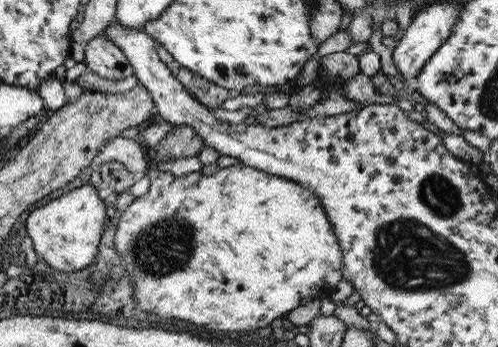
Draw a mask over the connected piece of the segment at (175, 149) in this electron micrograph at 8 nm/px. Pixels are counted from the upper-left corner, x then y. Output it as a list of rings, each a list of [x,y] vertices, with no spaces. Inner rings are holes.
[[[180,123],[172,125],[173,134],[167,134],[153,147],[153,161],[167,161],[167,159],[181,159],[181,157],[197,156],[204,148],[202,139],[194,132],[192,127]]]

